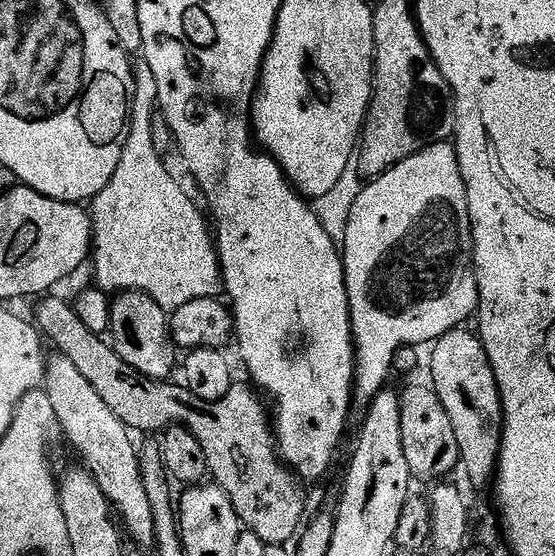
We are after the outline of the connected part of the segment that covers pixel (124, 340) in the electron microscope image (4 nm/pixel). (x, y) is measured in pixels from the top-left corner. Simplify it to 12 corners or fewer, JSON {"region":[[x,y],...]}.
{"region":[[137,290],[112,299],[111,345],[144,378],[166,381],[179,351],[170,315]]}

